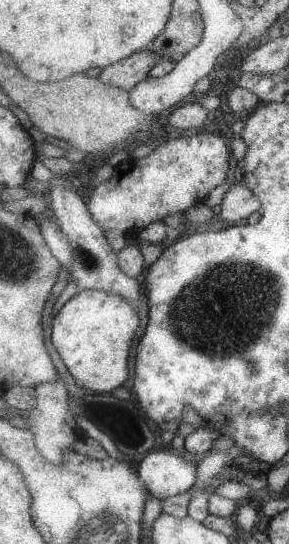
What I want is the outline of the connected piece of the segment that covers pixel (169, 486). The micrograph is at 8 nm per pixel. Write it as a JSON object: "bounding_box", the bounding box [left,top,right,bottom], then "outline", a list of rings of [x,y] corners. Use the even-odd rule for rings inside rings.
{"bounding_box":[137,449,198,500],"outline":[[[153,449],[137,470],[150,492],[163,500],[191,491],[198,481],[198,467],[171,450]]]}

